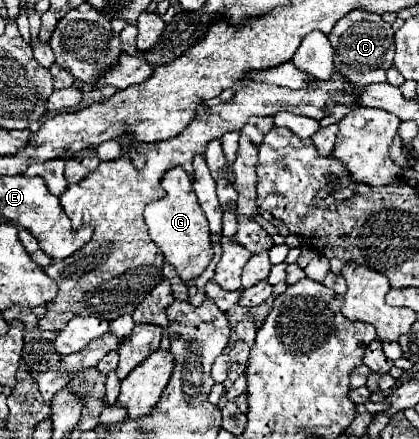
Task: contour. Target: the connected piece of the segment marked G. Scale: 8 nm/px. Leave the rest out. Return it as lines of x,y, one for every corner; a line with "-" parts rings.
177,166
171,168
161,186
165,188
165,196
159,200
153,200
145,208
145,224
149,228
151,240
161,248
165,254
165,260
177,270
183,282
191,282
193,278
201,276
203,270
209,266
213,260
213,244
211,244
211,234
209,234
209,224
205,218
203,208
197,202
197,196
193,192
189,174

